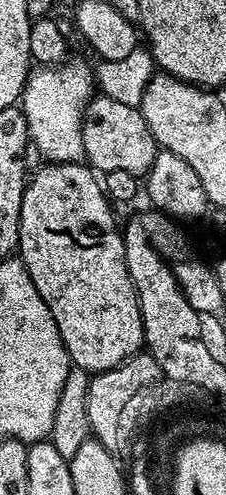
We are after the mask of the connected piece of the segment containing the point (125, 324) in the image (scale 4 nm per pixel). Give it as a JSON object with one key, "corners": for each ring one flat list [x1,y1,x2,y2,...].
{"corners":[[46,162,44,166,34,175,32,172,25,185,21,202,19,258,31,281,35,281,39,297,43,297,47,309,51,309,55,325,59,325,59,337,63,337,70,364,74,368,82,367,88,373,115,370,145,347,141,302,127,269,125,236,119,223,117,227,110,200,103,197,102,180,88,166,82,162]]}

